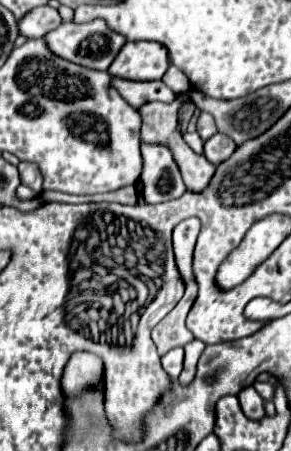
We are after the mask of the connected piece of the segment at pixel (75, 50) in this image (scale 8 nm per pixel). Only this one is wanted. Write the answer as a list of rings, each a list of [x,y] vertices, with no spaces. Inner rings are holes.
[[[93,20],[89,24],[63,22],[59,28],[51,30],[45,36],[45,44],[47,44],[49,52],[55,52],[55,56],[59,56],[59,58],[71,60],[73,64],[79,64],[79,66],[91,68],[91,70],[107,70],[125,42],[127,40],[123,36],[119,36],[117,32],[113,32],[103,20]]]

